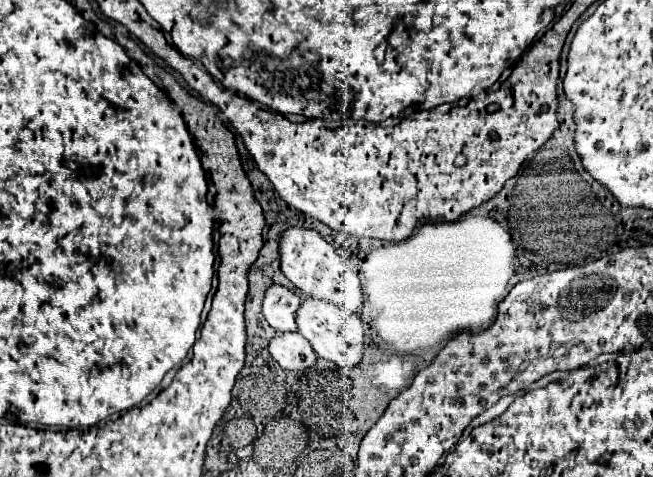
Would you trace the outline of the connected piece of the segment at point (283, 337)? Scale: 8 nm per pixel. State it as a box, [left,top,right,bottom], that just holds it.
[269,332,317,370]

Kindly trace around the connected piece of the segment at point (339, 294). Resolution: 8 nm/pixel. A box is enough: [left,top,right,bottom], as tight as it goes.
[279,226,363,314]

